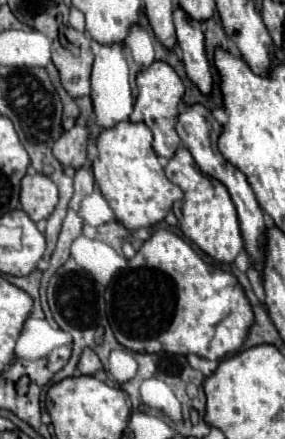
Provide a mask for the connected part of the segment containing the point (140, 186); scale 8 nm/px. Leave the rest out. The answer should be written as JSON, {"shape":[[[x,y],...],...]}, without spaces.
{"shape":[[[133,121],[103,129],[97,137],[97,157],[93,159],[97,187],[105,201],[111,205],[117,221],[131,231],[163,221],[171,205],[183,197],[183,191],[165,177],[151,143],[153,135],[149,127]]]}

